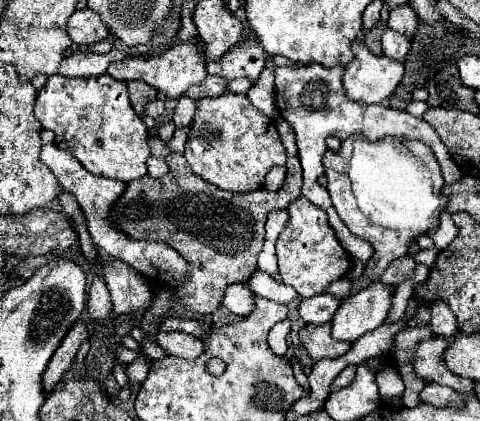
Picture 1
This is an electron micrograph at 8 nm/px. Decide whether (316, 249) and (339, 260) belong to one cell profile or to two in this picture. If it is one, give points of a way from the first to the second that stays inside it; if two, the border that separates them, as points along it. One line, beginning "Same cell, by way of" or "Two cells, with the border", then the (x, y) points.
Same cell, by way of (326, 258)

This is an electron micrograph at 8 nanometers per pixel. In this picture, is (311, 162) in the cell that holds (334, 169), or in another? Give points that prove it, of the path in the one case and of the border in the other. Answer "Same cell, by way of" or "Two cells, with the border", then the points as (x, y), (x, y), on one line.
Two cells, with the border (324, 174), (324, 165), (322, 160), (323, 155), (327, 152), (328, 149)

